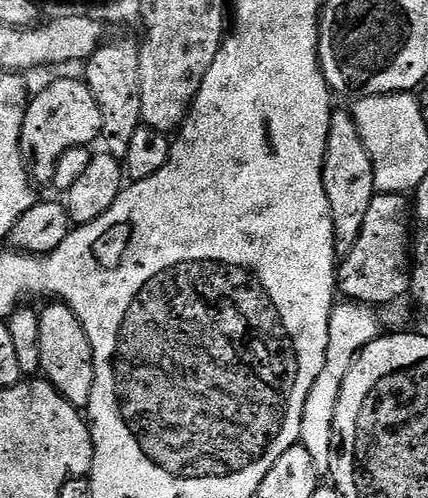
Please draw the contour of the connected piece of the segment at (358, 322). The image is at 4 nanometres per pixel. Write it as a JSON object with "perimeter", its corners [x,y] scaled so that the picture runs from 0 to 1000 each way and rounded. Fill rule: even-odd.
{"perimeter":[[[841,608],[787,610],[771,633],[771,673],[762,697],[762,729],[734,761],[734,777],[724,777],[724,793],[715,793],[715,817],[706,825],[706,857],[699,892],[724,906],[724,922],[734,922],[738,948],[766,954],[776,948],[776,859],[780,857],[780,825],[799,785],[799,769],[808,761],[818,735],[841,703],[890,675],[888,645],[867,618]]]}

